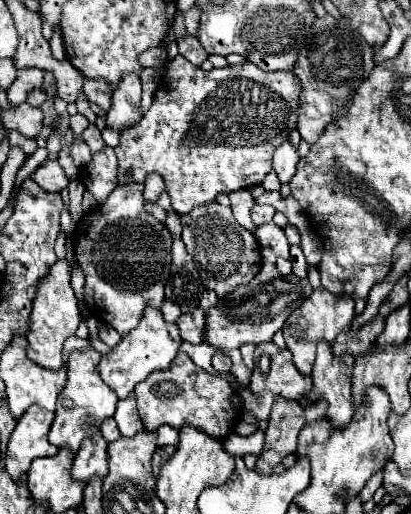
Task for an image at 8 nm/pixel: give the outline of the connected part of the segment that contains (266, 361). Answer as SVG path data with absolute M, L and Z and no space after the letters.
M273 341L255 347L255 367L249 383L253 393L269 389L273 395L299 401L311 391L311 387L311 377L305 377L297 371L289 349L279 349Z

